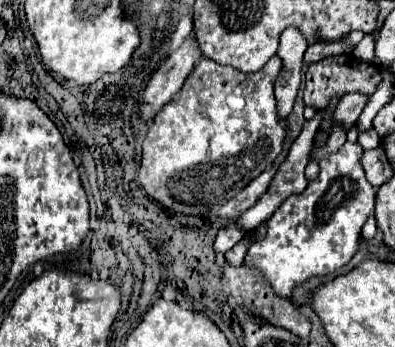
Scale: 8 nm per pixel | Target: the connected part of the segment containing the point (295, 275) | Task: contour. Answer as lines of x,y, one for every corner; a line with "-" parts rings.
345,142
345,146
339,152
331,154
329,158
323,158
319,162
319,168
321,168
319,178
309,182
305,192
289,196
279,206
279,210
271,216
265,238
261,238
249,246
247,256
245,256
245,266
261,272
265,282
269,282
269,286
273,288
273,292
279,298
289,298
291,290
297,284
305,282
311,276
331,274
337,268
345,266
353,258
353,254
357,250
357,242
361,238
361,226
365,224
367,216
375,208
375,188
367,182
367,178
363,174
363,168
359,162
361,152
363,152
363,148
359,144

